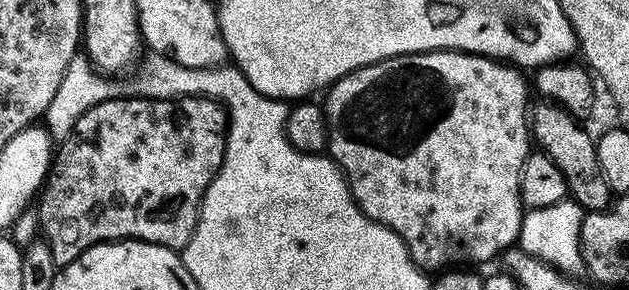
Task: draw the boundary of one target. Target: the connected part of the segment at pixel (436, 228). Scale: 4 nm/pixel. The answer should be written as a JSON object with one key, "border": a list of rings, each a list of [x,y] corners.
{"border":[[[427,50],[427,51],[426,51],[426,52],[424,52],[424,53],[423,53],[423,54],[402,54],[402,55],[401,55],[401,56],[397,56],[397,57],[396,57],[396,58],[386,58],[386,59],[385,59],[385,60],[381,60],[381,61],[380,61],[380,62],[374,62],[374,64],[372,64],[372,66],[363,66],[363,67],[361,67],[361,68],[360,68],[360,70],[352,70],[352,71],[351,71],[351,73],[349,73],[349,74],[347,74],[347,75],[346,75],[346,76],[344,76],[344,78],[338,78],[338,79],[337,79],[337,81],[335,81],[335,82],[334,82],[334,84],[333,84],[333,85],[332,85],[332,86],[331,86],[331,87],[330,87],[330,89],[328,89],[328,90],[327,90],[327,91],[326,91],[326,94],[325,94],[325,97],[327,97],[327,102],[326,102],[326,101],[324,101],[324,102],[323,102],[323,103],[322,103],[322,108],[323,108],[323,115],[325,115],[325,117],[326,117],[326,118],[327,118],[327,148],[326,148],[326,153],[327,153],[327,154],[328,154],[328,155],[329,155],[329,157],[330,157],[330,159],[331,159],[331,161],[333,161],[333,162],[335,162],[335,163],[336,163],[336,164],[337,164],[337,165],[338,165],[338,166],[339,166],[339,169],[340,169],[340,170],[342,170],[342,171],[343,171],[343,175],[345,175],[345,177],[346,177],[346,178],[347,178],[347,183],[348,183],[348,184],[349,184],[349,188],[350,188],[350,189],[351,189],[351,195],[352,195],[352,196],[354,196],[354,198],[355,198],[355,202],[356,202],[356,203],[357,203],[357,205],[358,205],[358,206],[359,206],[359,207],[360,207],[360,208],[361,208],[361,212],[362,212],[362,213],[363,213],[363,214],[364,214],[364,215],[365,215],[365,216],[369,216],[369,217],[370,217],[370,218],[371,218],[371,219],[372,219],[372,220],[373,220],[373,221],[375,221],[375,222],[380,222],[380,223],[381,223],[381,225],[382,225],[382,226],[388,226],[388,227],[389,227],[389,229],[390,229],[390,230],[392,230],[392,231],[393,231],[393,232],[397,232],[397,236],[401,236],[401,240],[402,240],[402,241],[403,241],[403,242],[404,242],[404,244],[405,244],[405,245],[406,245],[406,246],[407,246],[407,251],[408,251],[408,252],[409,252],[409,256],[410,256],[410,257],[411,257],[411,258],[412,258],[412,259],[413,259],[413,260],[414,260],[414,261],[415,261],[415,262],[416,262],[416,264],[417,264],[417,265],[419,265],[419,268],[420,268],[420,270],[422,270],[422,271],[424,271],[424,272],[432,272],[432,271],[431,271],[431,270],[435,270],[435,271],[434,271],[434,272],[443,272],[443,271],[446,271],[446,270],[447,270],[447,269],[448,269],[448,268],[451,268],[451,267],[455,267],[455,268],[459,268],[459,267],[462,267],[462,266],[463,266],[463,265],[464,265],[464,264],[471,264],[471,263],[467,263],[467,262],[487,262],[487,261],[489,261],[489,260],[490,260],[490,258],[495,258],[495,257],[496,257],[496,258],[495,258],[495,259],[498,259],[498,258],[499,258],[499,257],[500,257],[500,255],[502,255],[502,254],[503,254],[503,253],[504,253],[504,252],[506,252],[506,251],[508,251],[508,250],[510,250],[510,249],[512,249],[512,247],[514,247],[514,246],[515,246],[515,245],[516,245],[516,243],[518,243],[518,240],[519,240],[519,229],[520,229],[520,228],[521,228],[521,226],[522,226],[522,220],[523,220],[523,215],[524,215],[524,213],[525,213],[525,207],[524,207],[524,204],[523,204],[523,201],[522,201],[522,200],[521,200],[521,196],[520,196],[520,195],[519,195],[519,181],[520,181],[520,180],[521,180],[521,172],[522,172],[522,171],[523,171],[523,165],[524,165],[524,164],[525,164],[525,160],[526,160],[526,159],[527,159],[527,155],[528,155],[528,153],[529,153],[529,151],[530,151],[530,150],[531,150],[531,149],[532,149],[532,146],[533,146],[533,142],[532,142],[532,139],[531,139],[531,138],[530,138],[530,137],[529,137],[529,101],[528,101],[528,102],[527,102],[527,90],[528,90],[528,94],[529,94],[529,82],[528,82],[528,79],[527,79],[527,82],[526,82],[526,80],[525,80],[525,79],[523,79],[523,78],[522,78],[522,76],[521,76],[521,75],[519,75],[519,74],[518,74],[518,73],[519,73],[519,74],[522,74],[522,73],[520,73],[520,71],[519,71],[519,70],[518,70],[518,69],[516,69],[516,67],[515,67],[515,66],[514,66],[514,65],[511,65],[511,64],[508,64],[508,63],[506,63],[506,62],[504,62],[504,61],[502,61],[502,60],[496,60],[496,59],[494,59],[494,58],[486,58],[486,57],[485,57],[485,55],[484,55],[484,54],[466,54],[466,52],[465,52],[465,51],[463,51],[463,50]]]}

